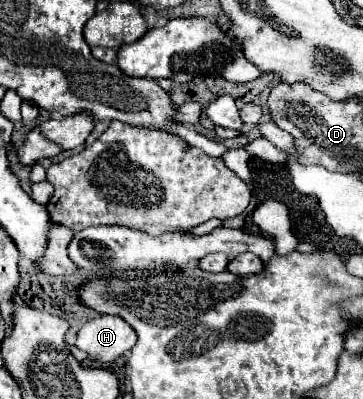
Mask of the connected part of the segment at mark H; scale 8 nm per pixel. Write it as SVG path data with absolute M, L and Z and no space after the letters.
M96 316L88 320L78 336L76 346L90 358L112 362L136 344L134 328L120 316Z

